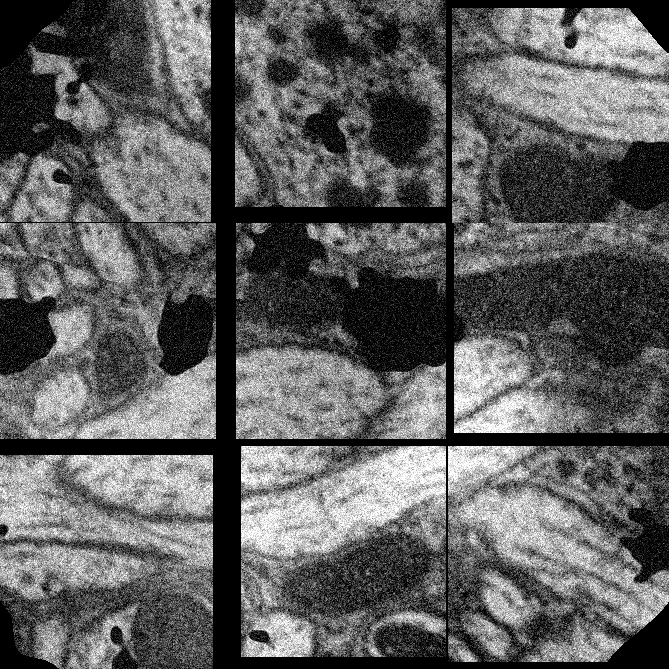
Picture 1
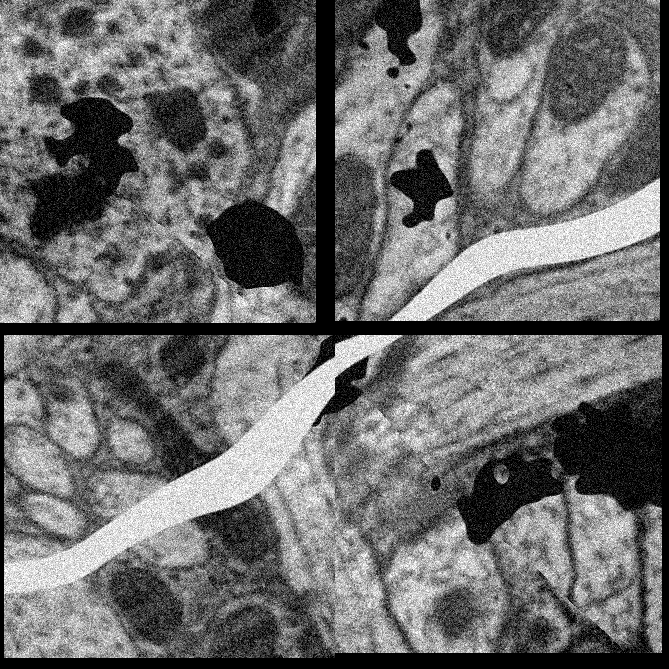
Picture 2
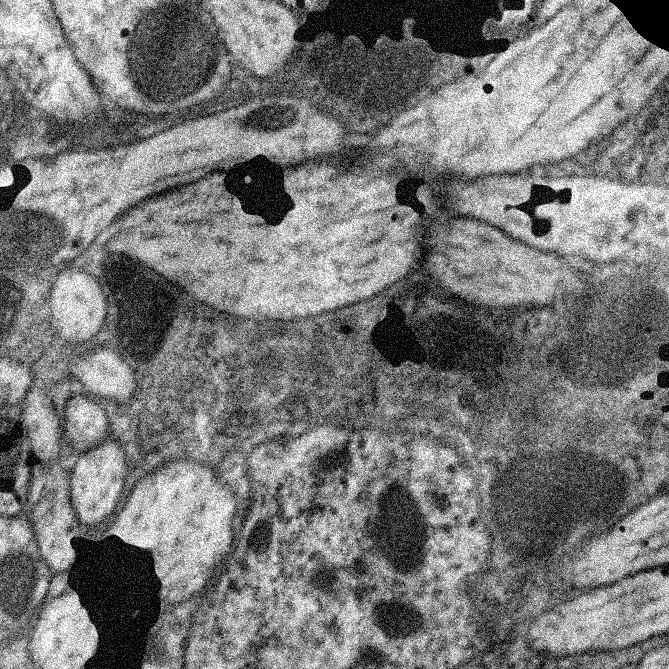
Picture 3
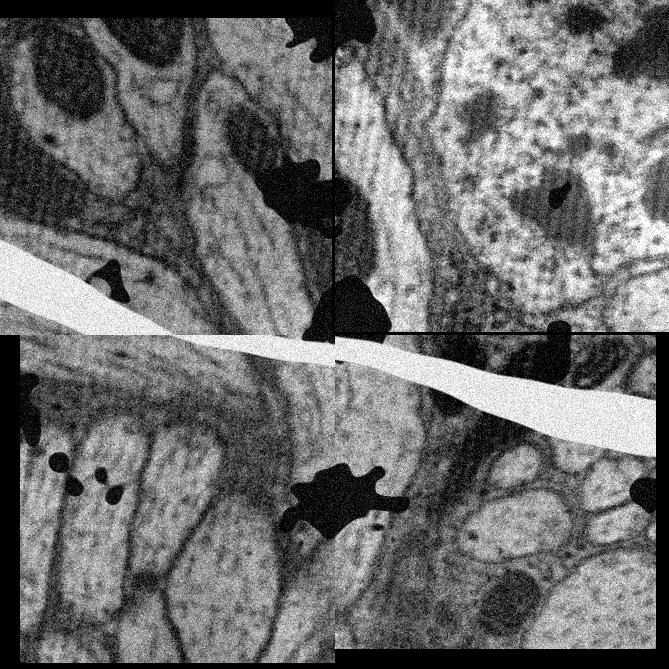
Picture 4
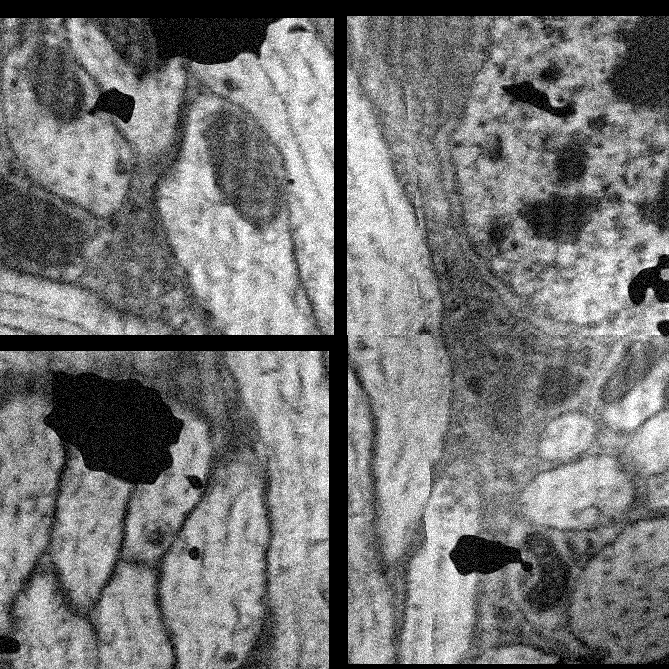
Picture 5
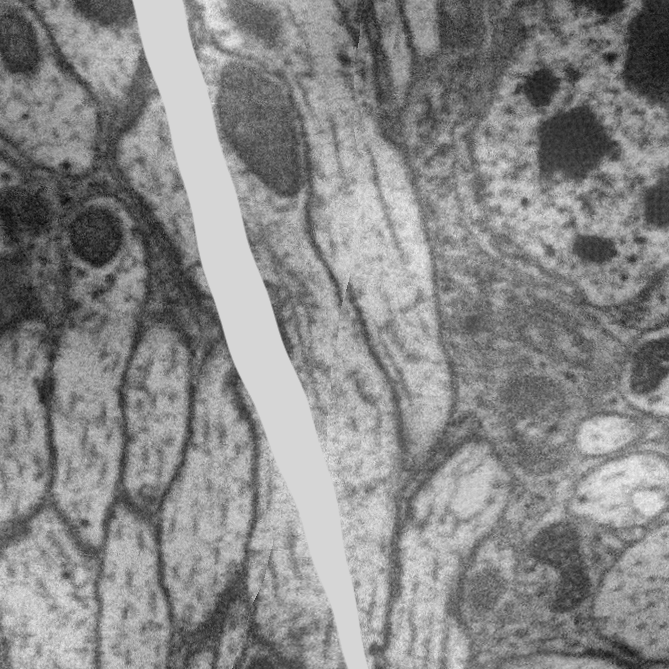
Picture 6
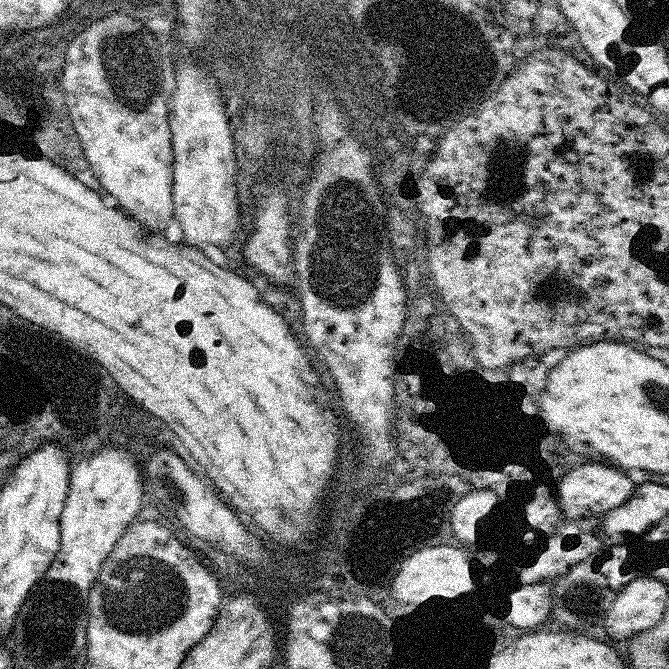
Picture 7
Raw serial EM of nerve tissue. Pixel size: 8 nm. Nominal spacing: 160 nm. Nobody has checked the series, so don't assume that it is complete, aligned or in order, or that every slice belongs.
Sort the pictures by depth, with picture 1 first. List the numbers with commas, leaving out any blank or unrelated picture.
1, 3, 7, 2, 4, 5, 6

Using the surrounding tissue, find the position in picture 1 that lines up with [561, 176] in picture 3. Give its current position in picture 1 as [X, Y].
[560, 454]

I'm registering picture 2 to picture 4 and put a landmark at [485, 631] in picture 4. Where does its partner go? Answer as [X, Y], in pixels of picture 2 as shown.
[163, 629]

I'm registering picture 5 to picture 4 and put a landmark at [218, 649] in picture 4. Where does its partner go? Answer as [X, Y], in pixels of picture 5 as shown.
[204, 661]

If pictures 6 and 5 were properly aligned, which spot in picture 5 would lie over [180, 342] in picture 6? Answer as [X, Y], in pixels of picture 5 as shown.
[201, 356]

